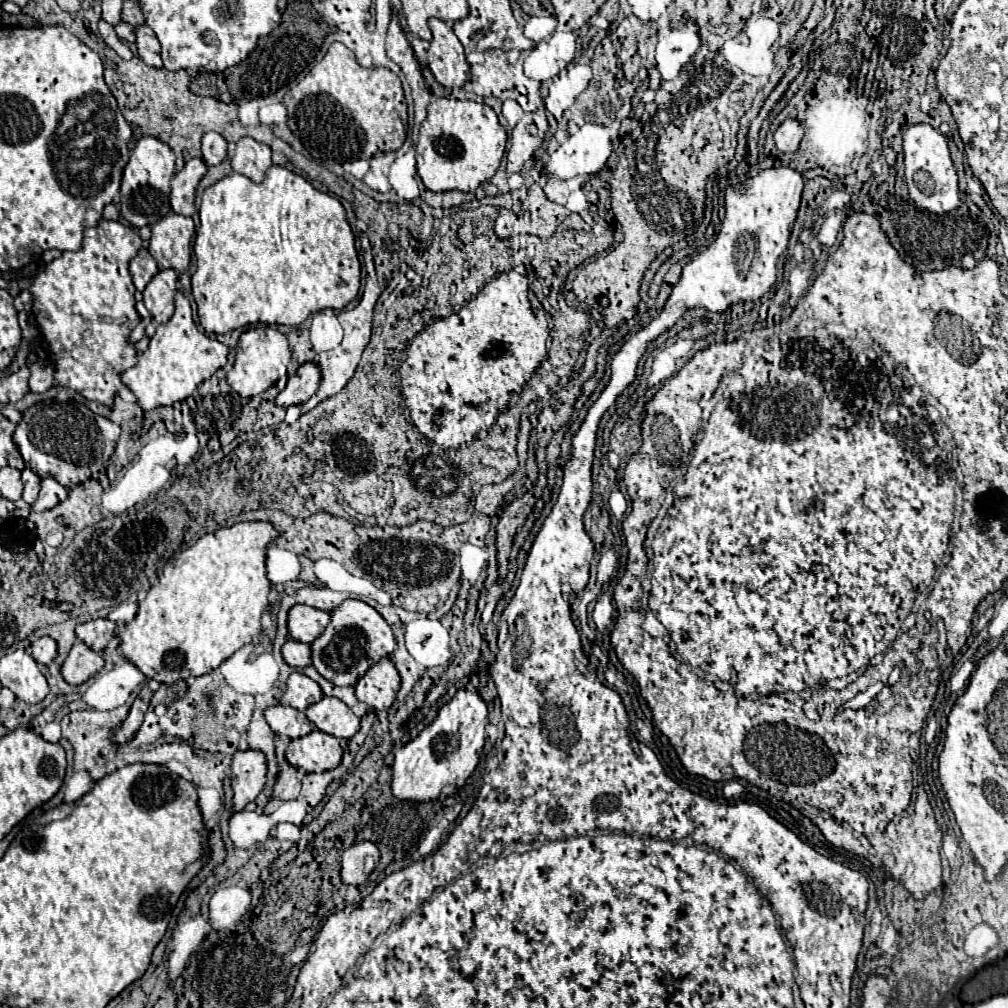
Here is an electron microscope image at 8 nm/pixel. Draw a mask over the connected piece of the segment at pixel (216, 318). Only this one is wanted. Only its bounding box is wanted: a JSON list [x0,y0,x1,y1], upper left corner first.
[192,165,360,335]

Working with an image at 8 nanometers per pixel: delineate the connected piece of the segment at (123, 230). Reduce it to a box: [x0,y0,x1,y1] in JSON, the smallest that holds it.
[30,219,142,405]

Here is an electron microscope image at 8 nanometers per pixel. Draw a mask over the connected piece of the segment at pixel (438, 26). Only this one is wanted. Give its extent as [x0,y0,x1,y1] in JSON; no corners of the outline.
[428,19,470,89]

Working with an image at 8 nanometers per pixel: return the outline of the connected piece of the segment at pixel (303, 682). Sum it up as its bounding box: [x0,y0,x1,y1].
[282,671,324,711]

